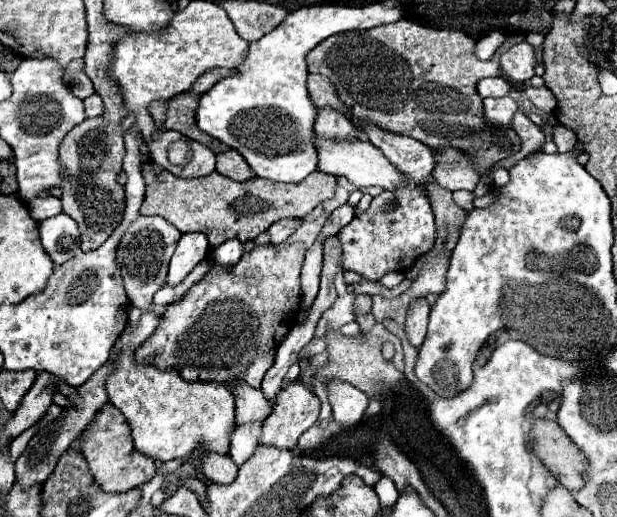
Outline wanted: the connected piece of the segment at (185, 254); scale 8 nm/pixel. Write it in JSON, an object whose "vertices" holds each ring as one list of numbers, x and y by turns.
{"vertices":[[203,232,183,234,181,240,177,242,177,250,169,264,167,284,179,286,185,280,185,276,207,256,209,256,209,244,207,244,207,236]]}

